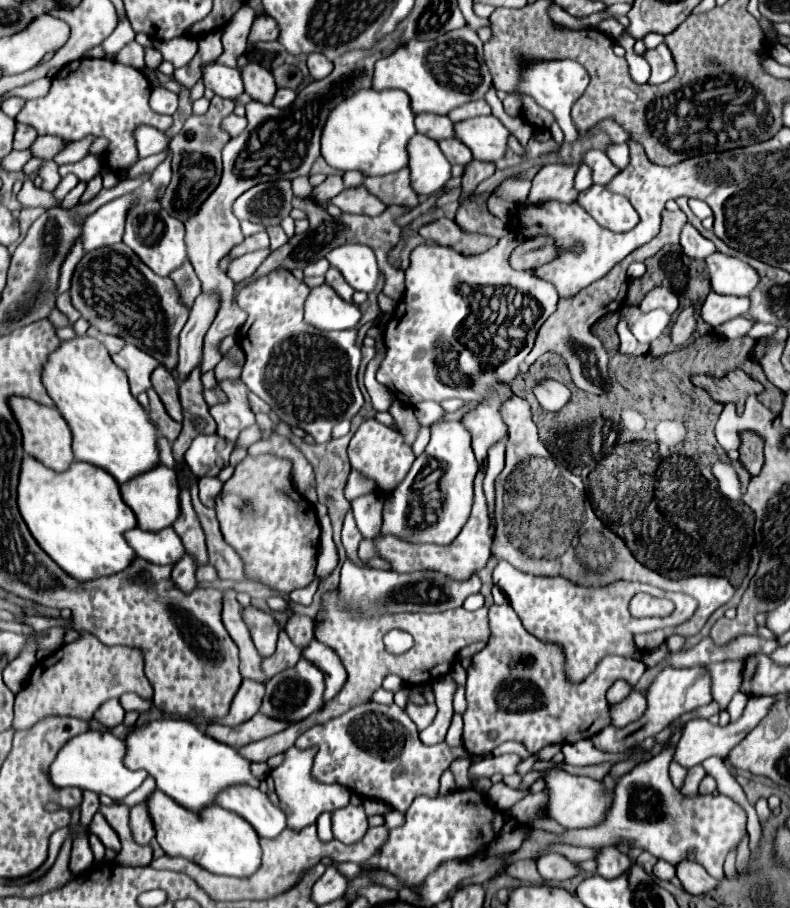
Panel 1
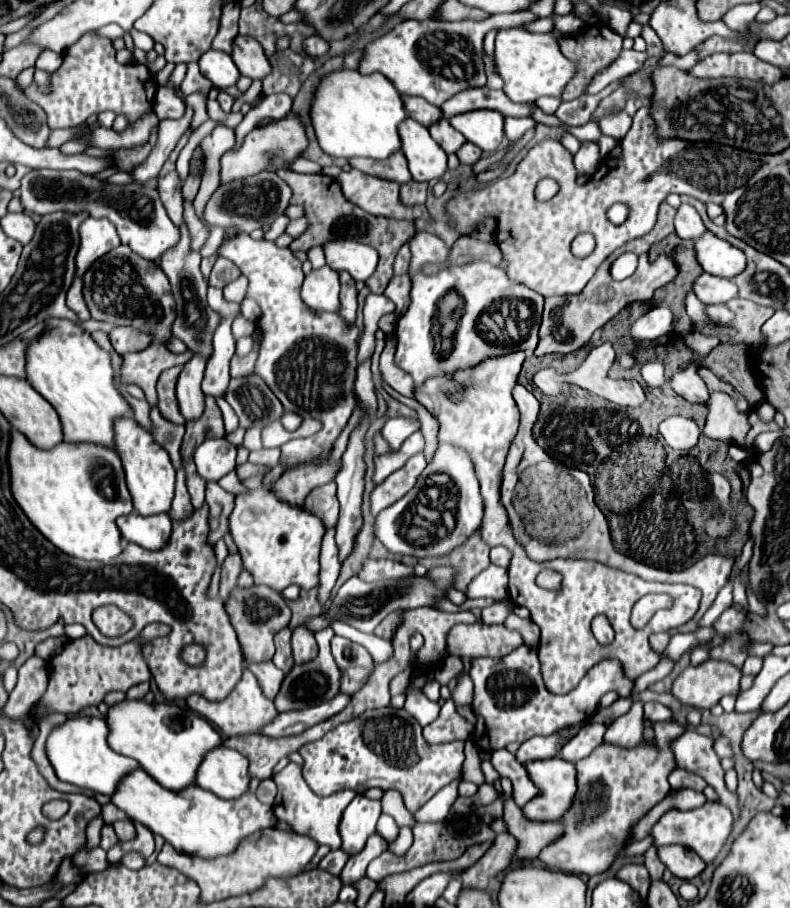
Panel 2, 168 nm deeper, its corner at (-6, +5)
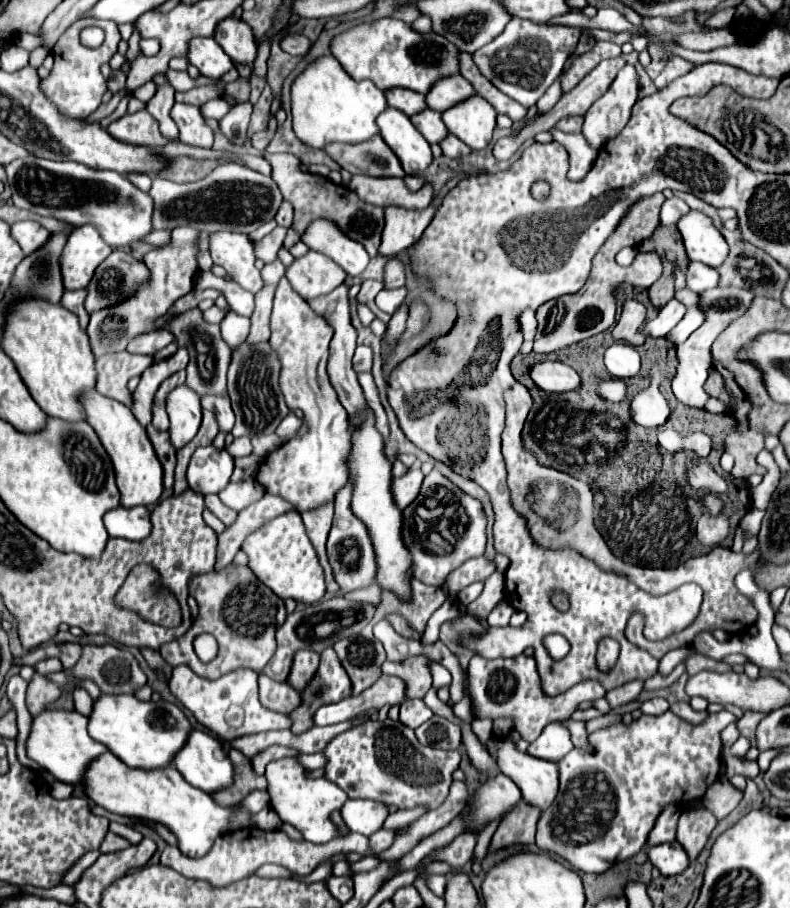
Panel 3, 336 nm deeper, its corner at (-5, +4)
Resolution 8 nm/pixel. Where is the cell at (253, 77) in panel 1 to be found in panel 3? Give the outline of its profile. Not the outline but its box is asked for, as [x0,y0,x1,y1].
[213,16,257,64]

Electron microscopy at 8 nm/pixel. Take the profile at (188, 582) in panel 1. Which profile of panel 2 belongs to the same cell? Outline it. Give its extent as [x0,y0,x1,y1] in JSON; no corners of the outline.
[206,481,234,545]

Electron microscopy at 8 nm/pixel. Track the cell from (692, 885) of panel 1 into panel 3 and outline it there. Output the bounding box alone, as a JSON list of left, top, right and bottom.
[647,842,689,876]

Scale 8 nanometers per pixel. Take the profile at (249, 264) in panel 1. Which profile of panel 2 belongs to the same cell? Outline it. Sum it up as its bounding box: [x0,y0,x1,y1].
[224,275,248,301]

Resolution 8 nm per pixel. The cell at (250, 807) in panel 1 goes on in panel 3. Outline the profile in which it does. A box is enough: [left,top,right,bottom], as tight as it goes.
[173,730,233,792]

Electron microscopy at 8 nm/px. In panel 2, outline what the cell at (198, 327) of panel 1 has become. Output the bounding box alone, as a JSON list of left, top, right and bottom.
[176,353,206,421]

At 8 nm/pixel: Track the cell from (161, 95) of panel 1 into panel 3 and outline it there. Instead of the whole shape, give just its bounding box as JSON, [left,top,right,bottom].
[171,104,213,148]

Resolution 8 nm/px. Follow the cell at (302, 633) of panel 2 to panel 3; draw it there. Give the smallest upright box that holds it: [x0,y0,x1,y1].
[289,650,319,692]

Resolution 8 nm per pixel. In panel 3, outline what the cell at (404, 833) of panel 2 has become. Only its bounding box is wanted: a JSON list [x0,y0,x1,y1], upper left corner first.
[350,857,381,872]

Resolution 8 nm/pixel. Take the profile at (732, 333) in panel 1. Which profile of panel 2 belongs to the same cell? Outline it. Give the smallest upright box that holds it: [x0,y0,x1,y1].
[706,305,734,325]

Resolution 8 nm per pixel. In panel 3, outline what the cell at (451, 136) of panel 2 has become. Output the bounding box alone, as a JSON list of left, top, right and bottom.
[411,108,447,144]

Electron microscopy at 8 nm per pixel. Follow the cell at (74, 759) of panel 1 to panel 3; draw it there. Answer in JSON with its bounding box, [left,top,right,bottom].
[25,708,107,784]

